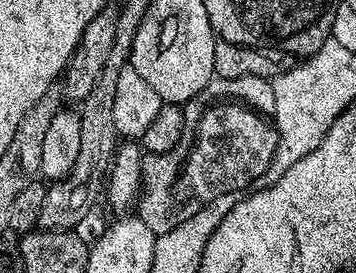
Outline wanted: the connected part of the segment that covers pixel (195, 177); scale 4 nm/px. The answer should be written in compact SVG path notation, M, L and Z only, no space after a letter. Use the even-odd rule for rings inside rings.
M214 77L183 109L185 123L179 144L171 152L145 154L141 159L141 192L135 210L156 235L192 223L198 212L224 194L248 191L275 156L277 122L273 119L275 92L270 79Z

